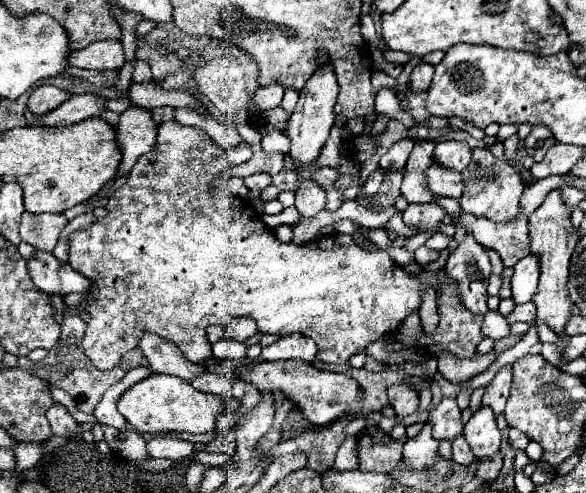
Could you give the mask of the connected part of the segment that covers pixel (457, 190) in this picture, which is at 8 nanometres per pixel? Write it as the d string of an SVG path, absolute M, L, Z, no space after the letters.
M431 159L431 165L425 171L427 177L427 187L431 193L439 195L439 197L453 197L459 199L463 193L463 179L461 173L457 171L447 171L445 167L439 167L439 163L435 163Z

